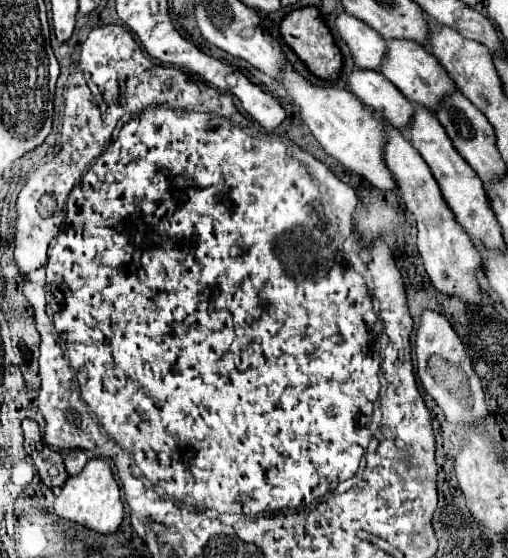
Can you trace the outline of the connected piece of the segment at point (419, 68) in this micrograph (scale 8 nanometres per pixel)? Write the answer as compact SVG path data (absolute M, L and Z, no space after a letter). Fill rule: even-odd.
M405 38L387 40L385 58L377 70L387 80L391 80L407 100L417 102L421 106L427 106L431 110L437 108L437 102L441 102L441 98L445 94L449 94L451 90L457 90L455 82L451 82L451 78L447 78L445 70L439 66L439 62L421 44L417 44L413 40L405 40ZM441 88L443 88L443 94L441 94Z

